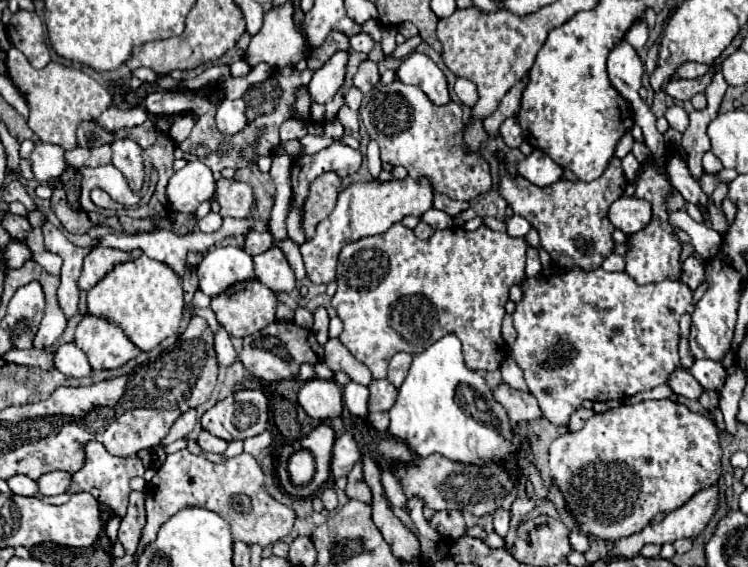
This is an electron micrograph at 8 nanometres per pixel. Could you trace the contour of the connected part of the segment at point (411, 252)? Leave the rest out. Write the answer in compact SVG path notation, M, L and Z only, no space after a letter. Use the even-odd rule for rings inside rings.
M395 223L383 235L349 243L339 253L339 287L331 301L339 319L343 321L343 333L339 335L339 341L359 363L371 369L373 379L385 379L387 365L395 353L407 351L417 355L451 331L463 343L467 367L475 371L495 371L505 359L501 319L505 315L509 287L525 281L525 251L525 239L513 239L505 231L491 231L485 225L475 231L463 231L457 227L443 229L435 231L431 239L421 241L411 229Z

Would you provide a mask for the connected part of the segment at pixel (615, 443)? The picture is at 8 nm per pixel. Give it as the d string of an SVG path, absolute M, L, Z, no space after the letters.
M671 399L641 401L635 405L619 405L605 413L589 417L581 431L565 433L549 447L549 467L555 483L577 517L581 531L599 539L621 539L645 529L669 511L685 505L701 489L713 487L721 477L721 447L715 423L689 411Z

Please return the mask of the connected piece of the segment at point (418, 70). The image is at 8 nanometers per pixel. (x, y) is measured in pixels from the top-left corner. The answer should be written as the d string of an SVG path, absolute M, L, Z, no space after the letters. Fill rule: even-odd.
M411 53L397 69L397 79L421 87L435 105L447 105L451 101L445 73L425 53Z

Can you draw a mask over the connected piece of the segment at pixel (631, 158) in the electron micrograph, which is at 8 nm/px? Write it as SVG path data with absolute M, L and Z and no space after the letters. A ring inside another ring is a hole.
M629 153L627 157L623 157L623 159L621 159L621 163L623 163L623 171L625 171L627 181L633 181L633 179L635 179L635 175L637 175L637 169L639 169L639 161L635 159L635 155L633 155L633 153Z

